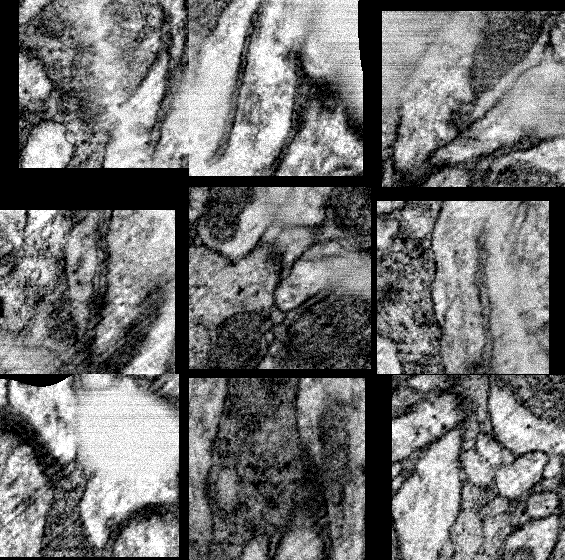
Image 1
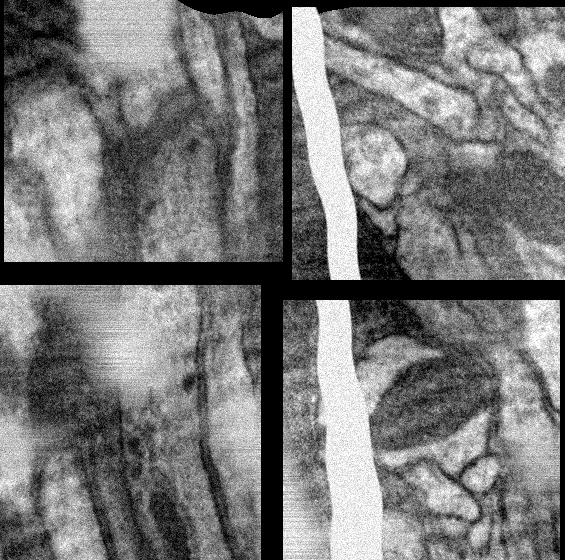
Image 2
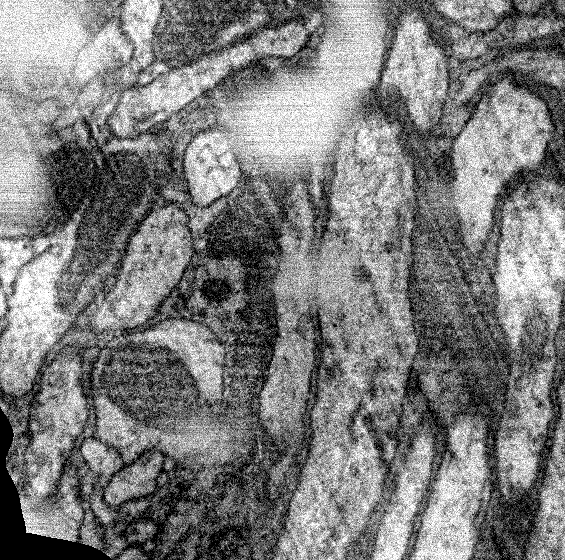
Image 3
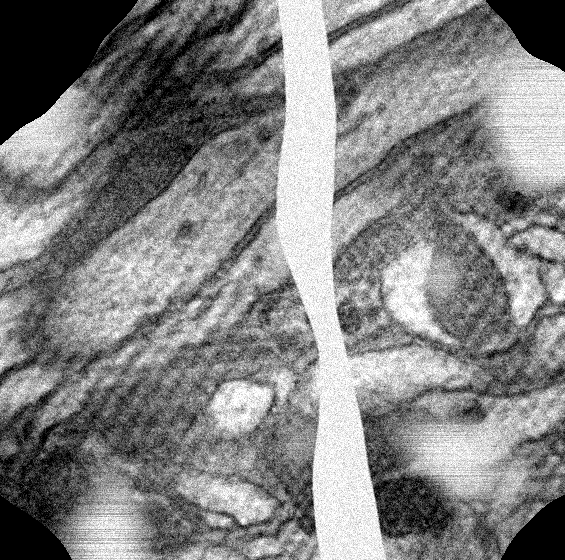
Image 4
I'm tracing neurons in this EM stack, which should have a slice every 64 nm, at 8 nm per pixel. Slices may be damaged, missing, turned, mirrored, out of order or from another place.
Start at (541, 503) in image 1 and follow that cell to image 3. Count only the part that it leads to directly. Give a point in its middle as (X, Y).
(143, 531)

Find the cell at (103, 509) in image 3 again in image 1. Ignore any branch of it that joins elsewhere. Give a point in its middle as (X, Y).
(479, 473)

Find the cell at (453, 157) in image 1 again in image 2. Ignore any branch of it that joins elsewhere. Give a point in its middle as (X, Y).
(427, 251)

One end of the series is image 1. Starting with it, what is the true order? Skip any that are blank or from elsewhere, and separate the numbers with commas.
1, 4, 3, 2

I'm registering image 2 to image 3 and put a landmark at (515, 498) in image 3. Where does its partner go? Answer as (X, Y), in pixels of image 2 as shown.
(12, 505)

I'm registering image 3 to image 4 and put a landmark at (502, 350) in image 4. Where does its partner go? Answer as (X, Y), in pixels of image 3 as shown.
(95, 367)

